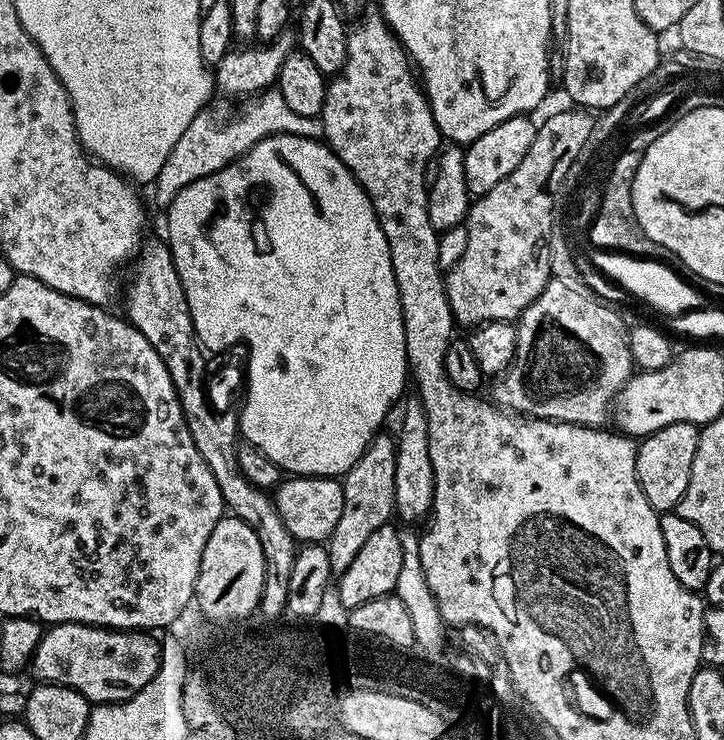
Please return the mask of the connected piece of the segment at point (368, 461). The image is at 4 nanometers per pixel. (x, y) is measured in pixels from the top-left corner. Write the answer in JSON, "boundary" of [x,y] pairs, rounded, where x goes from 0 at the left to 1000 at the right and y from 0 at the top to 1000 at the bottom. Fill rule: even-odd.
{"boundary":[[[521,586],[506,603],[500,619],[482,638],[475,639],[475,672],[472,673],[472,700],[467,700],[467,711],[461,711],[461,722],[453,726],[450,739],[459,761],[460,774],[477,773],[489,759],[494,743],[530,708],[543,701],[547,691],[544,673],[544,635],[547,634],[547,596],[540,588]]]}

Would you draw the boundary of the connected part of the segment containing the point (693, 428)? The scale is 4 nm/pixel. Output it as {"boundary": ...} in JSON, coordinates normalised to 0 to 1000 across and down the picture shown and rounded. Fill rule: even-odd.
{"boundary":[[[931,570],[925,576],[914,576],[914,581],[899,584],[883,596],[878,607],[878,645],[881,657],[887,657],[887,668],[892,668],[892,678],[906,693],[916,695],[932,689],[936,678],[942,678],[942,668],[948,668],[948,657],[953,651],[953,630],[959,630],[959,608],[964,608],[964,586],[967,578],[953,570]]]}

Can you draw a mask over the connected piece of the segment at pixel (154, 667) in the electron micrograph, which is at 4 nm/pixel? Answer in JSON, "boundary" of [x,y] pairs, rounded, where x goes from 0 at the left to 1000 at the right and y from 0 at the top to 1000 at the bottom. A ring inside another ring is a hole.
{"boundary":[[[73,843],[57,858],[41,908],[57,920],[83,924],[116,939],[128,953],[178,946],[221,905],[224,880],[209,853],[134,849],[131,843]]]}

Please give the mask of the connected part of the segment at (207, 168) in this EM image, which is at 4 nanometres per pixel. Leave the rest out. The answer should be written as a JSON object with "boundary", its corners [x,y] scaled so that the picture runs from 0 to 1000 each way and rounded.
{"boundary":[[[378,116],[341,131],[333,141],[336,142],[326,154],[315,162],[307,162],[290,154],[291,150],[283,149],[269,155],[261,170],[257,170],[256,180],[240,195],[235,212],[229,214],[228,223],[213,245],[215,270],[224,281],[236,277],[240,268],[264,246],[278,243],[279,239],[320,222],[365,185],[390,178],[441,189],[448,185],[448,166],[441,157],[407,153],[391,136],[387,122]]]}

